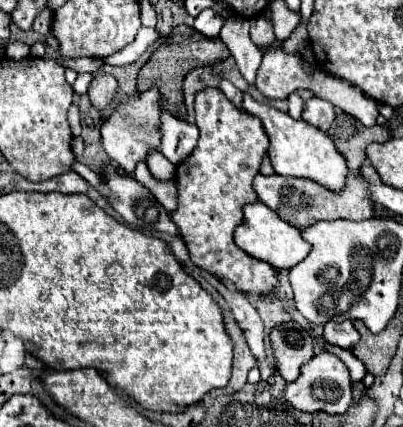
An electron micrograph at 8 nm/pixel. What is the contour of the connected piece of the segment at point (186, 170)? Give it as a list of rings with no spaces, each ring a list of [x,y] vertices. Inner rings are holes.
[[[204,89],[198,93],[194,107],[200,141],[192,155],[176,167],[178,209],[170,217],[190,251],[190,259],[198,267],[216,277],[230,279],[236,289],[246,295],[270,295],[278,283],[276,269],[254,257],[250,259],[232,239],[234,227],[242,221],[242,205],[258,199],[252,189],[252,179],[268,151],[268,137],[260,121],[230,105],[220,89]]]

